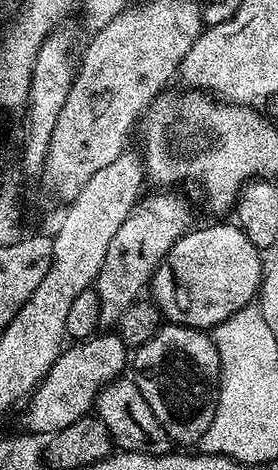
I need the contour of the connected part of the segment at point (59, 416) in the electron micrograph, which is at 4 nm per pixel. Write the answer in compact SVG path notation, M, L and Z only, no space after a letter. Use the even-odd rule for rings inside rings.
M117 333L94 334L65 347L44 379L33 389L32 404L24 414L27 431L38 436L52 436L87 415L96 396L105 385L117 379L128 364L128 349Z

